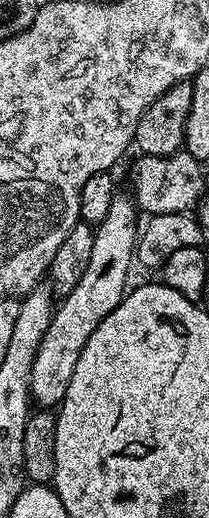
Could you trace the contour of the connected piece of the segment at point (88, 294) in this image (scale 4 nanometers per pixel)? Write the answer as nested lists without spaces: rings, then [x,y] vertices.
[[[117,192],[112,198],[110,209],[106,211],[106,217],[100,221],[99,226],[95,227],[96,235],[94,236],[94,249],[90,255],[90,264],[86,267],[86,272],[82,272],[78,284],[74,284],[74,292],[66,295],[53,309],[50,328],[46,328],[46,336],[42,336],[42,342],[38,344],[38,352],[32,361],[28,377],[28,393],[37,407],[59,407],[60,401],[66,396],[66,388],[70,388],[70,376],[74,376],[74,364],[78,364],[78,356],[82,348],[86,348],[86,340],[90,340],[98,324],[106,320],[106,316],[110,316],[110,312],[114,312],[114,308],[118,308],[118,304],[124,298],[126,287],[129,285],[127,284],[128,269],[134,266],[136,253],[138,237],[136,214],[138,215],[138,207],[135,201],[127,193]]]

